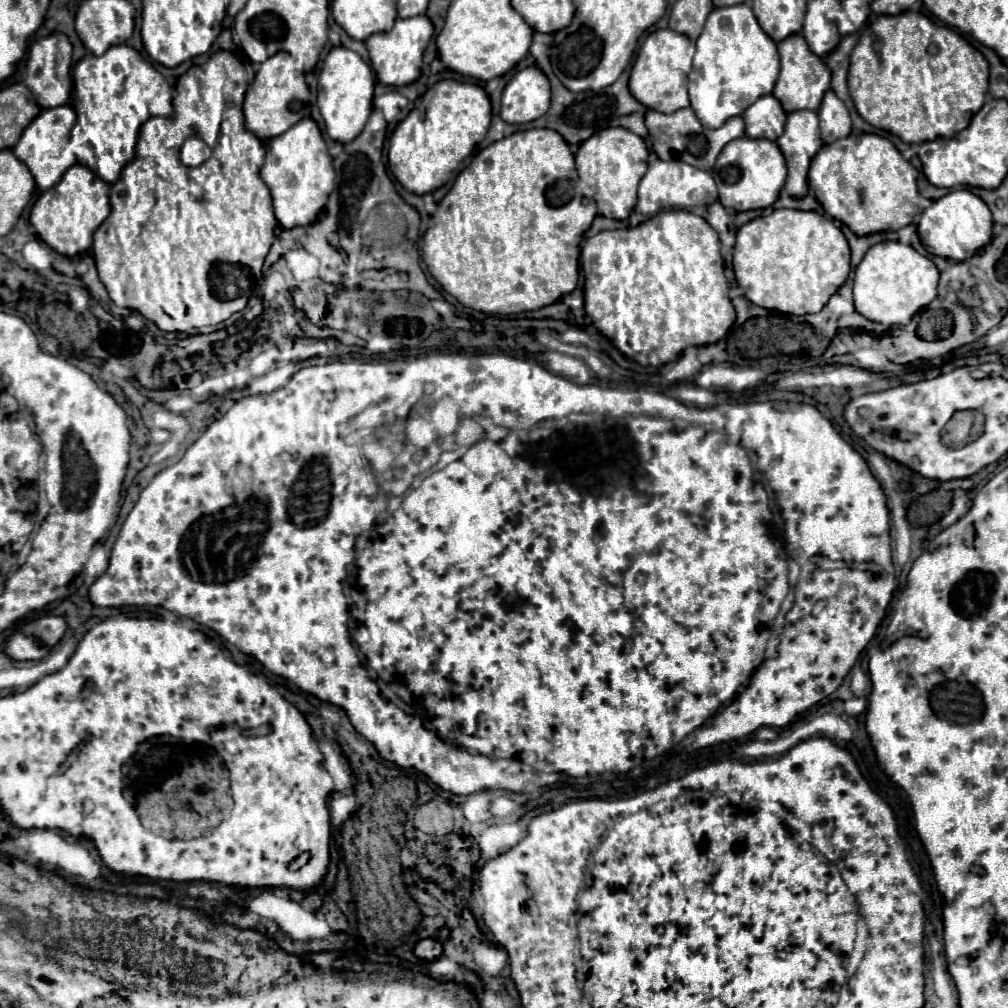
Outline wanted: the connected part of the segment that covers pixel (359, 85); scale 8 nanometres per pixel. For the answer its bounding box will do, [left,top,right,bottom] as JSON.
[317,47,376,143]

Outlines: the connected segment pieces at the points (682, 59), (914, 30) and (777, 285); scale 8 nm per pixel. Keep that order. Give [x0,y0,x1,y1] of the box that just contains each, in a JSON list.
[[630,29,694,113],[848,11,988,143],[734,209,850,315]]

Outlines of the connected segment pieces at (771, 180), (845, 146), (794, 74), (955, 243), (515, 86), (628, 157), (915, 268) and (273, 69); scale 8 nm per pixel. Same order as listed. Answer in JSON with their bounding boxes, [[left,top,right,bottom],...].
[[712,137,786,211],[808,131,920,237],[772,35,830,113],[918,189,992,261],[502,67,550,123],[575,127,648,221],[854,241,938,325],[242,51,310,137]]

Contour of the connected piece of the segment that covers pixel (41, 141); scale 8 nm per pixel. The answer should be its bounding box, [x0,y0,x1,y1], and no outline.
[12,105,76,191]

